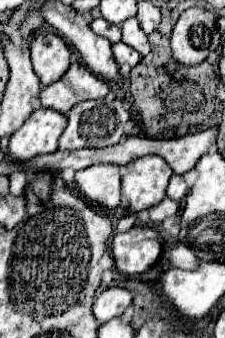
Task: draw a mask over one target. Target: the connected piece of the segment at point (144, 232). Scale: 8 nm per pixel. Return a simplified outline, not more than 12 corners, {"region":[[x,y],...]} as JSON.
{"region":[[134,226],[112,238],[122,274],[150,270],[162,236]]}

